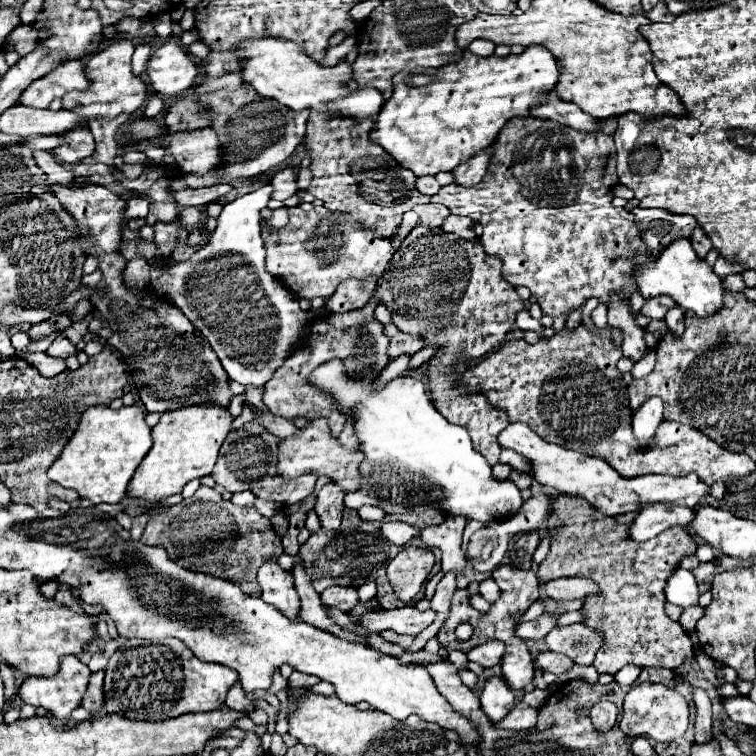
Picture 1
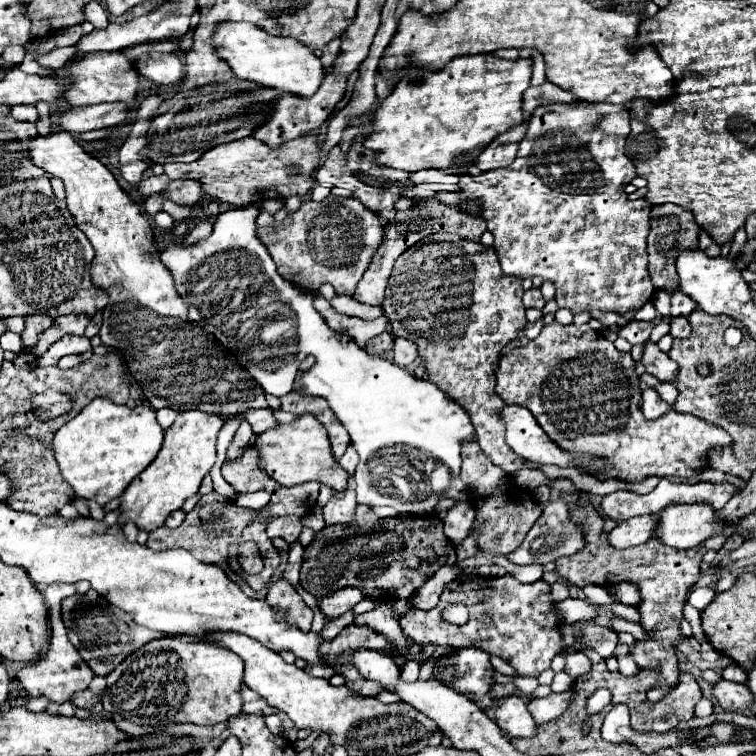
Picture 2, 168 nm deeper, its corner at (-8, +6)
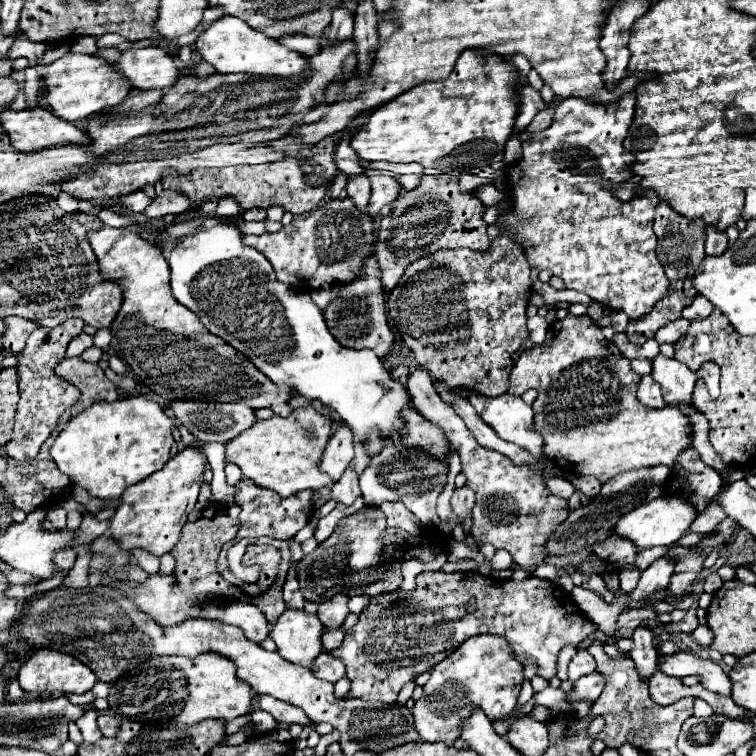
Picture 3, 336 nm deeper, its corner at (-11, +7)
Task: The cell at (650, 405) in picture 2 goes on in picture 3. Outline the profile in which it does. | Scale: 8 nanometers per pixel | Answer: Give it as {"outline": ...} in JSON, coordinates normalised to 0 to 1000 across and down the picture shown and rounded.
{"outline":[[[849,497],[844,511],[844,529],[857,540],[878,540],[878,524],[873,519],[873,508],[862,503],[862,497]]]}

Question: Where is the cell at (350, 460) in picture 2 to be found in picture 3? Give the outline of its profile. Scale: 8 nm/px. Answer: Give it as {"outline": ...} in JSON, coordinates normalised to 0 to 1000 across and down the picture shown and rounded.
{"outline":[[[460,616],[452,627],[452,632],[439,643],[439,661],[452,664],[458,669],[463,669],[474,656],[476,656],[476,646],[474,646],[474,627],[468,622],[468,616]]]}

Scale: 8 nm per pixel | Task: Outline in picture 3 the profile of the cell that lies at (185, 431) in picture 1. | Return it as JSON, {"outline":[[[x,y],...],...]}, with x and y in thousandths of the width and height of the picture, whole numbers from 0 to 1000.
{"outline":[[[262,585],[243,590],[217,614],[214,622],[198,627],[188,638],[164,648],[161,661],[146,688],[146,709],[159,714],[159,722],[164,728],[177,728],[185,722],[204,735],[225,730],[228,722],[235,717],[246,683],[251,680],[262,661],[270,622],[272,603],[265,595]]]}

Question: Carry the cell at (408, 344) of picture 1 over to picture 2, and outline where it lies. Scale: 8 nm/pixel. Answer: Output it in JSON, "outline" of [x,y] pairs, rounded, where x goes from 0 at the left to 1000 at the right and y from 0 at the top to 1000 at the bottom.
{"outline":[[[522,448],[522,456],[520,456],[520,478],[530,485],[538,485],[544,483],[549,475],[552,475],[552,456],[546,456],[544,451],[536,451],[536,448]]]}

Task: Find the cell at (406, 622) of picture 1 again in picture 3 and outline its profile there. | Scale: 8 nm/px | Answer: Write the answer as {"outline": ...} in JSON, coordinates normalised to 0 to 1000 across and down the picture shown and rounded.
{"outline":[[[455,831],[431,833],[431,836],[426,839],[426,854],[429,854],[429,860],[431,860],[431,862],[437,862],[437,860],[447,857],[447,854],[452,852],[452,847],[455,847]]]}

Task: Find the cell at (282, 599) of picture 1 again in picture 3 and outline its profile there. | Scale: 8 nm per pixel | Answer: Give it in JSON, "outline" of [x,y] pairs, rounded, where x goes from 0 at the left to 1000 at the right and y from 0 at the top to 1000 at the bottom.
{"outline":[[[381,802],[365,820],[357,841],[370,868],[405,884],[413,884],[415,870],[426,862],[426,825],[418,812],[407,812],[405,807]]]}

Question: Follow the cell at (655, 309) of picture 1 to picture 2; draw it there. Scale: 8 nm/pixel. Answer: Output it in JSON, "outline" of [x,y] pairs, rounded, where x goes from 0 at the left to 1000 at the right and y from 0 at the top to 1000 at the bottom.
{"outline":[[[901,385],[888,390],[888,419],[911,419],[919,409],[922,409],[922,401],[911,390]]]}

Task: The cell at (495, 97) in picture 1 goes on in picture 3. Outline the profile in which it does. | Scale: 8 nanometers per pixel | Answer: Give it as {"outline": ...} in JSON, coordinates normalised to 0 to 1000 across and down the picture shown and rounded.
{"outline":[[[614,66],[590,106],[553,111],[497,143],[484,175],[474,172],[466,183],[466,196],[479,212],[553,214],[593,230],[656,217],[688,148],[688,106],[675,79]]]}

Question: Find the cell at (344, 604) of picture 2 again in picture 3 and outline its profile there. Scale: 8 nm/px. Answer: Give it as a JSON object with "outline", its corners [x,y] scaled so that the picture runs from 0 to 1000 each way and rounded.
{"outline":[[[444,786],[437,794],[423,796],[421,802],[421,817],[431,831],[447,831],[452,828],[455,817],[460,815],[460,788],[458,786]]]}

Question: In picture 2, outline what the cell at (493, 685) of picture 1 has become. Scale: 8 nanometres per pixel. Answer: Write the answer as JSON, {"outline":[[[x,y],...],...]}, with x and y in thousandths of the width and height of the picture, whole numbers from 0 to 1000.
{"outline":[[[687,919],[665,922],[655,935],[655,954],[673,975],[708,975],[710,956],[694,935],[694,925]]]}

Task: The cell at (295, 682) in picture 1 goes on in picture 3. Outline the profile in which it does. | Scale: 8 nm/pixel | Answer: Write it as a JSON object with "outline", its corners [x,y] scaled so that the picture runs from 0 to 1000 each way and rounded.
{"outline":[[[426,862],[418,873],[415,873],[415,884],[413,889],[426,897],[426,899],[434,899],[434,902],[444,902],[450,899],[455,892],[458,892],[458,884],[450,873],[444,873],[442,868],[434,868],[431,862]]]}

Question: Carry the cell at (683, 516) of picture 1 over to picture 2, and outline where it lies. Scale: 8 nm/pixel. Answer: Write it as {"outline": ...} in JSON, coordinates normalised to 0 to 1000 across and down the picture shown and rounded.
{"outline":[[[851,681],[851,684],[837,684],[832,689],[819,692],[808,705],[806,705],[806,718],[813,726],[829,726],[848,721],[861,713],[861,702],[866,700],[869,689],[866,681]]]}

